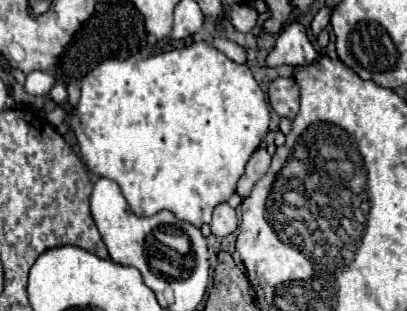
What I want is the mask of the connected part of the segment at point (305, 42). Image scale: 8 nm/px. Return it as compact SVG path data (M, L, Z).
M292 21L286 25L276 41L274 51L268 55L266 63L276 65L306 65L318 57L318 51L308 39L308 29L300 21Z

